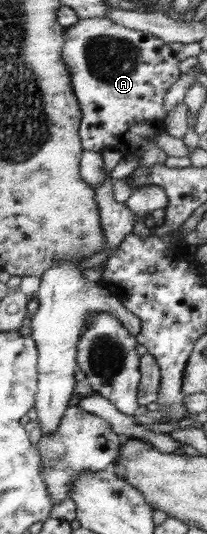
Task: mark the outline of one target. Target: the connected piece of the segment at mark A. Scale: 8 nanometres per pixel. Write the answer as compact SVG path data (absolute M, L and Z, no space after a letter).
M99 17L79 19L77 24L66 29L63 58L70 69L74 93L81 107L79 138L83 151L101 152L103 148L113 148L123 157L139 157L139 167L165 164L169 155L153 142L153 137L164 132L168 113L164 107L165 94L181 76L175 51L153 33L130 29L107 17Z

